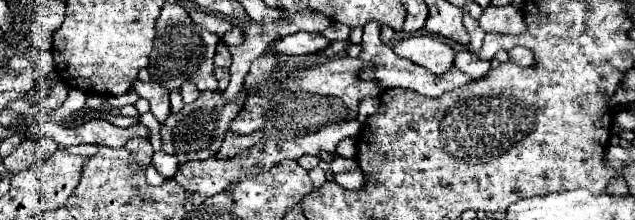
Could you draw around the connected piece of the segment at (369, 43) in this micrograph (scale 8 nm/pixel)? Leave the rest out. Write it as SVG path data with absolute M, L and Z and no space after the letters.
M368 24L366 30L364 30L362 52L360 52L358 60L366 62L366 64L364 64L364 70L360 72L360 78L364 78L364 80L372 78L372 80L376 80L376 84L380 88L398 88L400 86L400 88L408 88L408 90L414 90L414 92L418 92L422 96L432 96L432 98L444 94L446 90L452 90L452 88L458 88L458 86L464 86L464 84L470 84L472 82L472 78L466 76L464 72L460 72L456 66L452 66L442 76L436 76L436 74L424 70L422 66L416 66L416 64L412 64L412 62L408 62L404 58L398 58L392 52L392 48L388 48L380 40L380 30L378 28L380 28L380 24Z

